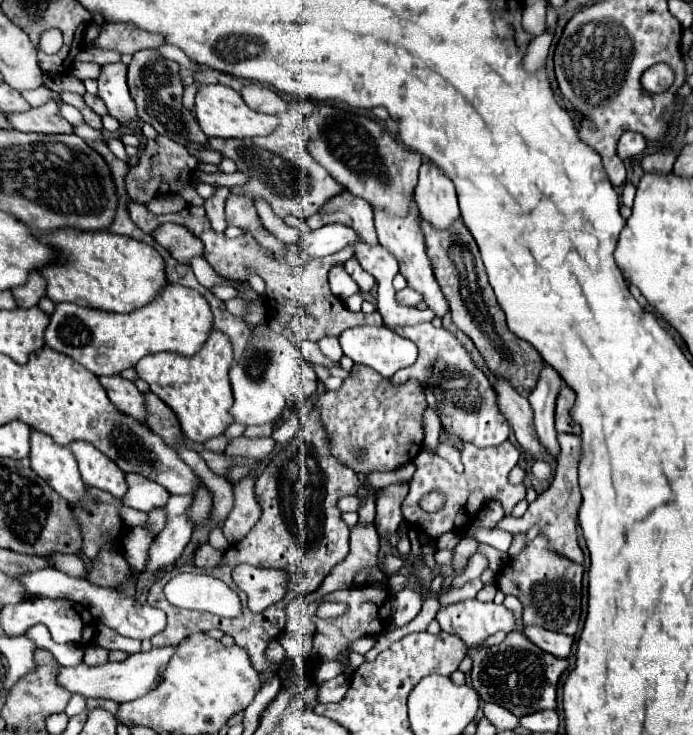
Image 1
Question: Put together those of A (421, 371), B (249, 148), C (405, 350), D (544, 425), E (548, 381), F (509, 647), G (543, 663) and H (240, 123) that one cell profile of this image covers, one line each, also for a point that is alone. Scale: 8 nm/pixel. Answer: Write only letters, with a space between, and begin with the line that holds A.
A
B
C
D E
F G
H

